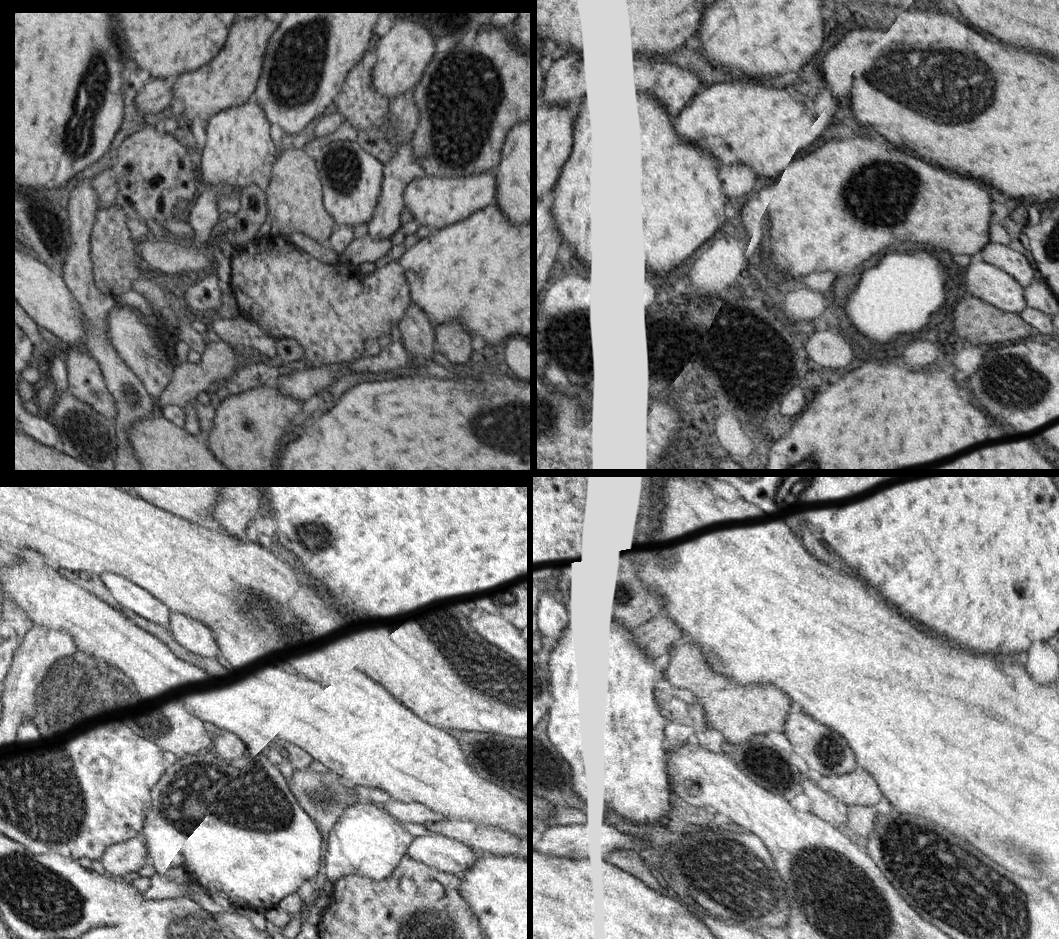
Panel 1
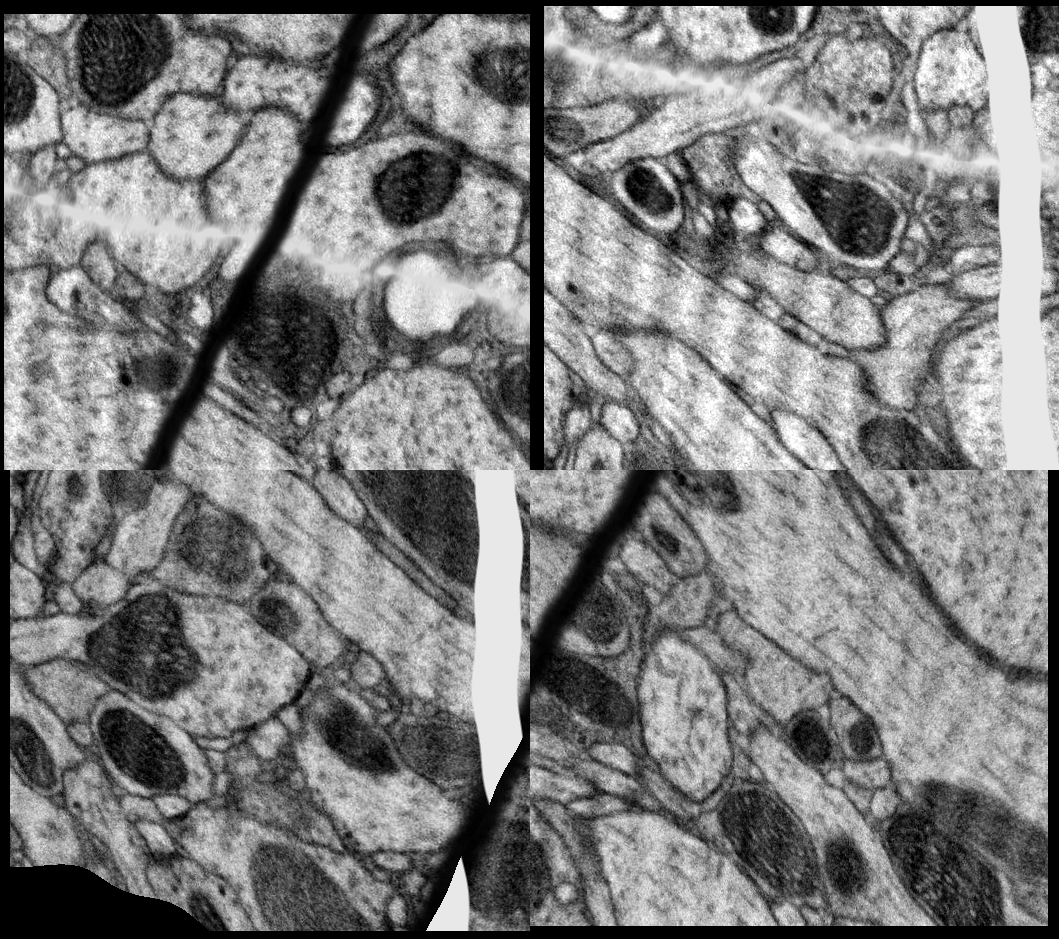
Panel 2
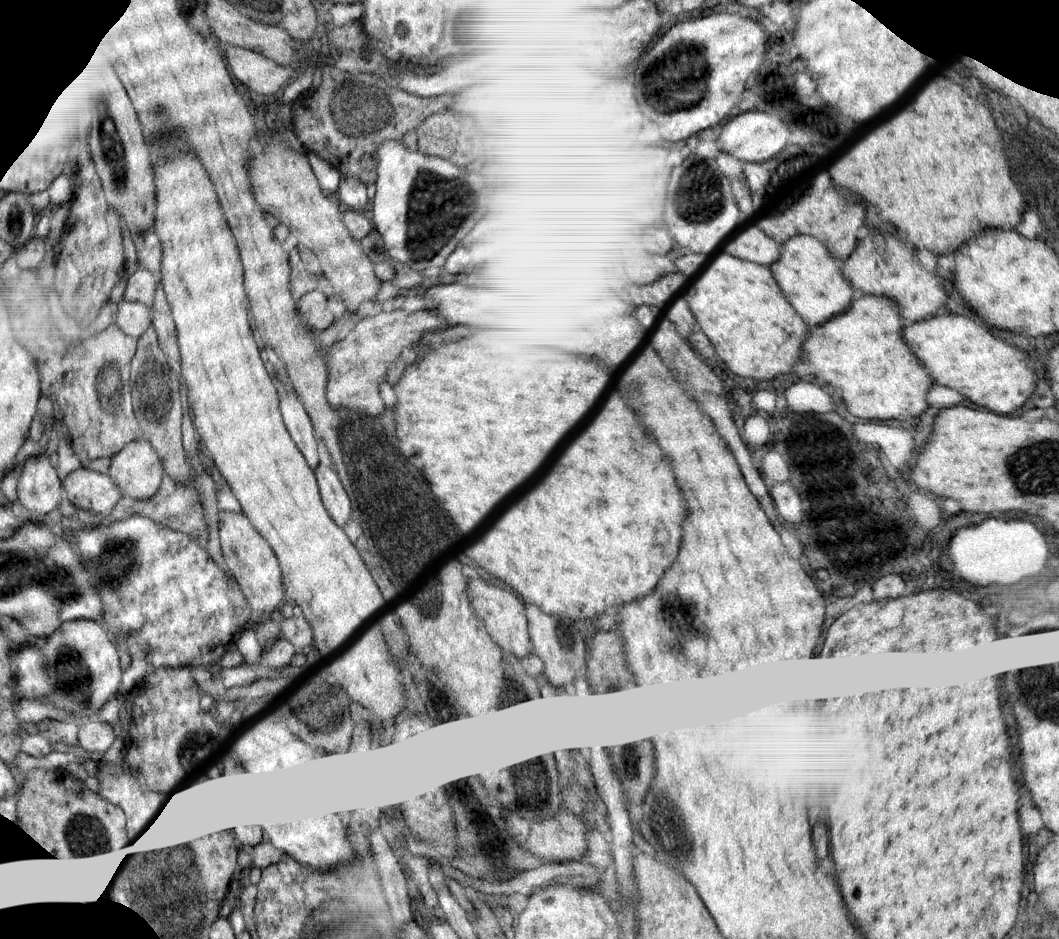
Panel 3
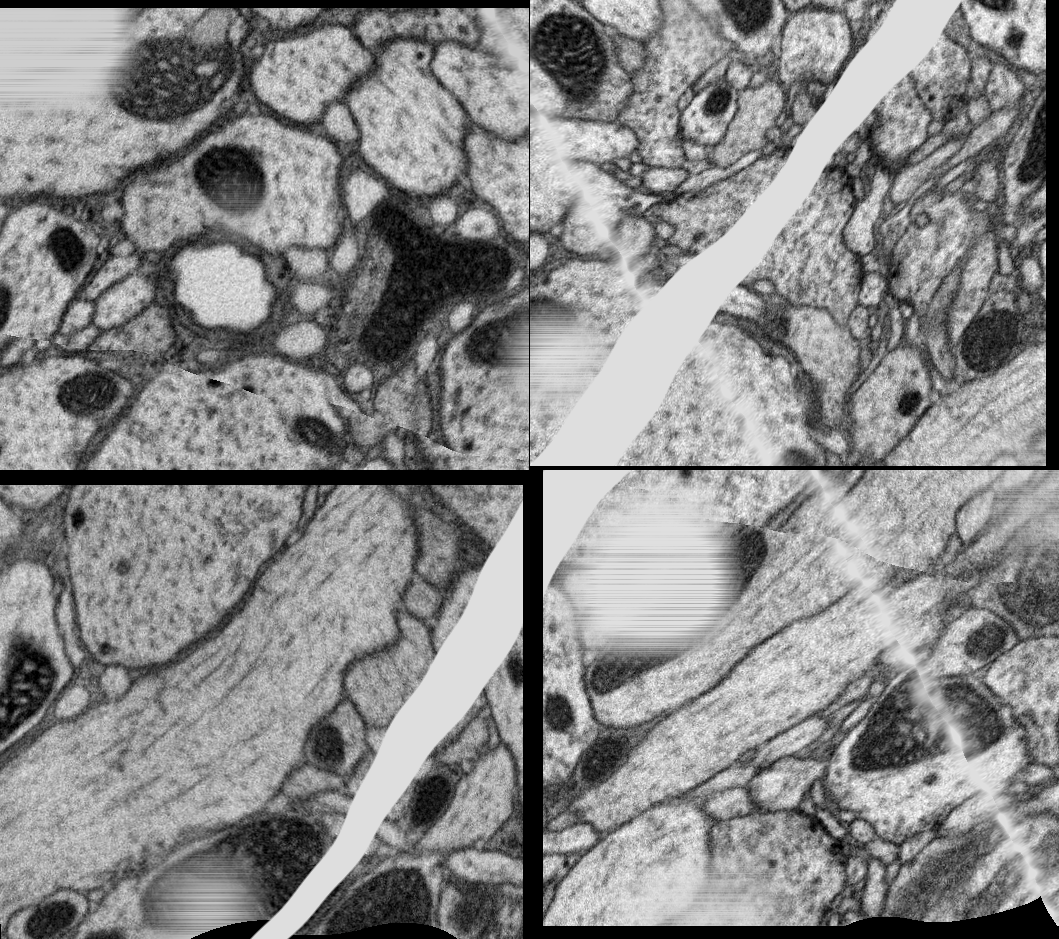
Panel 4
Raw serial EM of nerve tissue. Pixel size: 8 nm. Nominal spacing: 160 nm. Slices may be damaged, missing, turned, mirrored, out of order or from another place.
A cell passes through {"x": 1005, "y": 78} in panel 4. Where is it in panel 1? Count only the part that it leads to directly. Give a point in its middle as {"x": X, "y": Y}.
{"x": 133, "y": 401}

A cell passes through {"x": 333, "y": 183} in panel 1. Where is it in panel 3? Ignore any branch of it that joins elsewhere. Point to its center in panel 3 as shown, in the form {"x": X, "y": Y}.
{"x": 701, "y": 212}

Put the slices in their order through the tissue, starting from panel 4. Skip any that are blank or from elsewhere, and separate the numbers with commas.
4, 1, 2, 3

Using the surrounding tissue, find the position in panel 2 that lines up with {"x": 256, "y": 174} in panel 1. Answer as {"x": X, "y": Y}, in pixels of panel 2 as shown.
{"x": 972, "y": 90}

